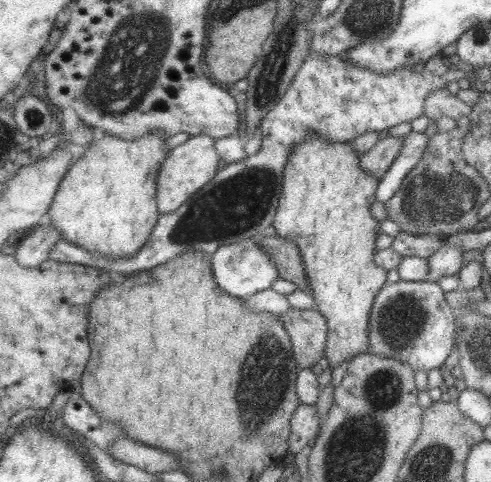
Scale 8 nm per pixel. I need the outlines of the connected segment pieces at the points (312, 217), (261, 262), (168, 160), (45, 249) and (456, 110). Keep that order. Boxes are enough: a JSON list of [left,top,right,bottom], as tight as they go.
[[272,134,386,369],[210,238,278,298],[156,135,219,214],[15,220,63,267],[424,88,470,121]]

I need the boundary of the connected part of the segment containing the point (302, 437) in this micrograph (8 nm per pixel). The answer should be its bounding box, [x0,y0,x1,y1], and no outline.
[287,403,320,456]

